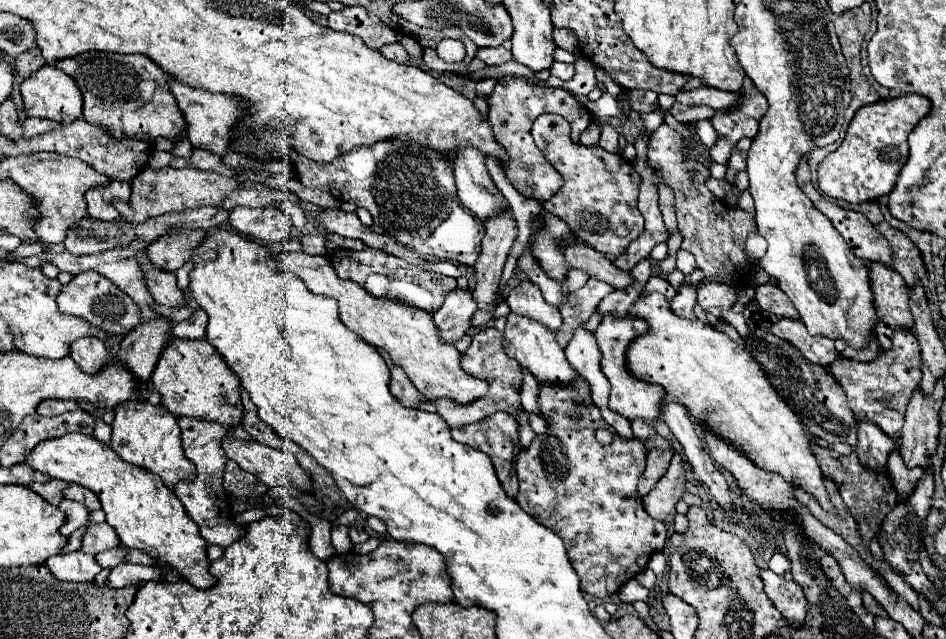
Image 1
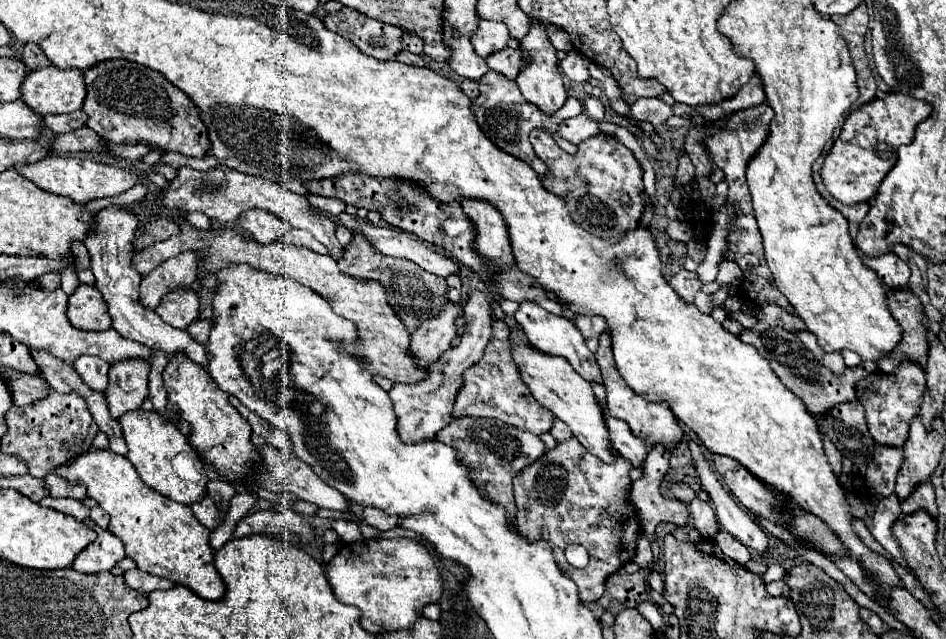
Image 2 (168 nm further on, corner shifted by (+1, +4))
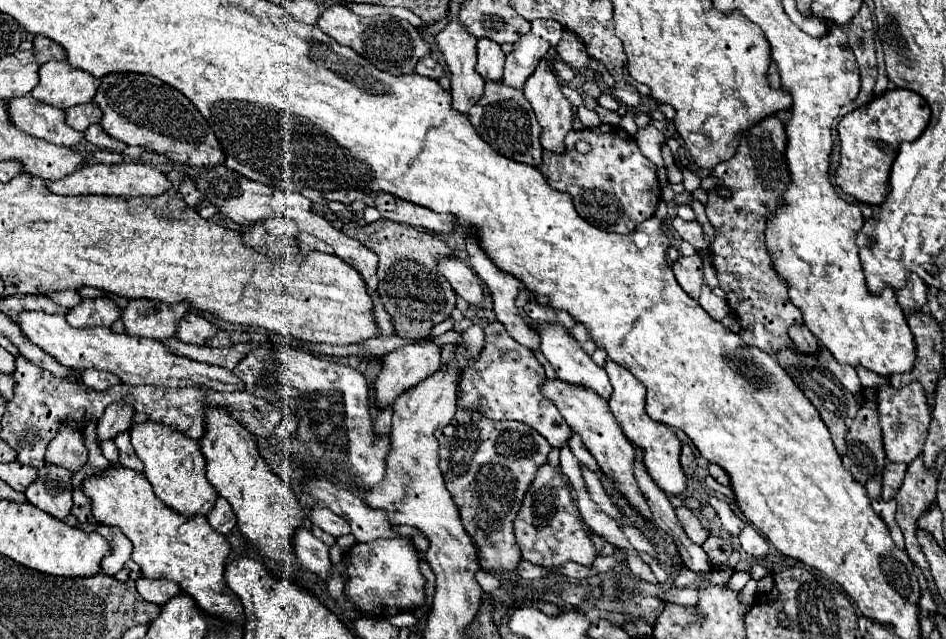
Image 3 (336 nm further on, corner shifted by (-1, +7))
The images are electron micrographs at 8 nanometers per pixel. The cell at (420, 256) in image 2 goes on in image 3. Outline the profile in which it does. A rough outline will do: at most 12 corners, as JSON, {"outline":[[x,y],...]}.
{"outline":[[460,259],[438,269],[468,305],[480,305],[482,281]]}

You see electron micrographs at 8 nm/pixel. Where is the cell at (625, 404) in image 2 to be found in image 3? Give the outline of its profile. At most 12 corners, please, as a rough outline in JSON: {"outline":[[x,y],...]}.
{"outline":[[606,363],[610,411],[644,449],[652,481],[668,495],[686,489],[680,439],[644,411],[644,385]]}

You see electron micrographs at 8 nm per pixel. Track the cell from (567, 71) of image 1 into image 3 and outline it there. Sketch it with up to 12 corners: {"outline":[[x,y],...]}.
{"outline":[[564,29],[556,51],[576,71],[586,69],[590,57],[576,33]]}

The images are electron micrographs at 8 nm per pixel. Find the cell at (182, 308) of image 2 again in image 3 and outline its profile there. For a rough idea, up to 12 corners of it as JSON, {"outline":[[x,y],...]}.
{"outline":[[198,313],[178,323],[178,339],[206,345],[218,329]]}

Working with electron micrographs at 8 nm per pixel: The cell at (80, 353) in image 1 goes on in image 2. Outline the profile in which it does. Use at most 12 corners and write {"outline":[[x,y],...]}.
{"outline":[[80,356],[74,370],[92,388],[104,392],[110,364],[98,356]]}

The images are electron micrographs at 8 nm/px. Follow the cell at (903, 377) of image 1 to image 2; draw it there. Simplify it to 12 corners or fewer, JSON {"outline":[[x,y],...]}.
{"outline":[[904,360],[892,374],[856,384],[878,444],[902,446],[920,412],[924,368]]}

